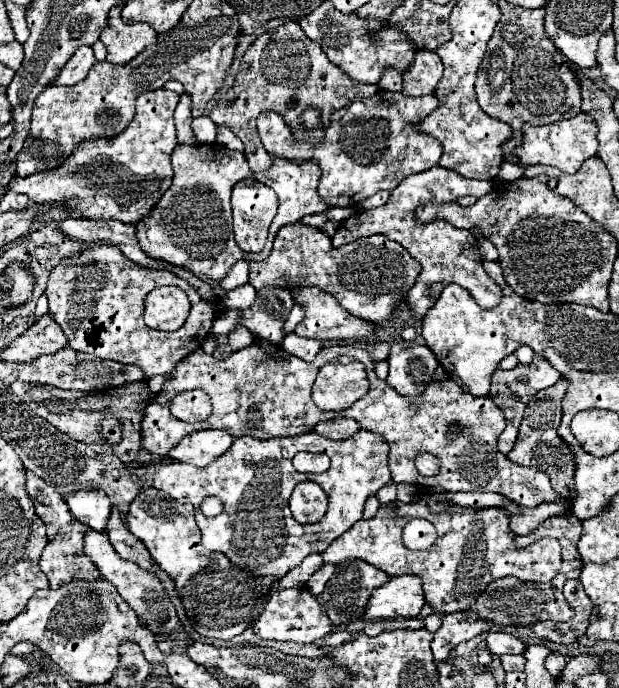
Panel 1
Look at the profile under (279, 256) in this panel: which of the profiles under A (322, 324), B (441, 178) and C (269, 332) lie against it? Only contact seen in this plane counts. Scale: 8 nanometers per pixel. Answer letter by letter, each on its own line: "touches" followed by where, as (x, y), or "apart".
A: touches (338, 303)
B: touches (394, 241)
C: touches (275, 286)

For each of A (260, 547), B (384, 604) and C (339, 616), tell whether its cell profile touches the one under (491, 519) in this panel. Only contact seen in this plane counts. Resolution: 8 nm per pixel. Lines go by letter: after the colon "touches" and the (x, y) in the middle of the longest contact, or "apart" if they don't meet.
A: touches (340, 535)
B: touches (420, 581)
C: touches (367, 562)

